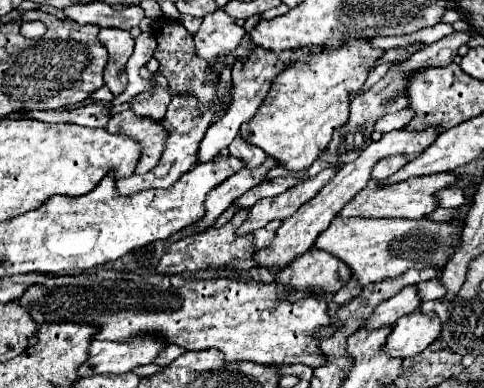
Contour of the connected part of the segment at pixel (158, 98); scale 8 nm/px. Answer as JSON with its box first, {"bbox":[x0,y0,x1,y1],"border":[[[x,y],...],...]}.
{"bbox":[130,88,170,120],"border":[[[156,88],[152,92],[152,98],[150,100],[132,100],[130,106],[132,110],[138,114],[138,116],[146,116],[146,118],[152,118],[152,120],[162,120],[164,118],[164,112],[166,112],[166,106],[170,102],[170,92],[166,92],[164,88]]]}

